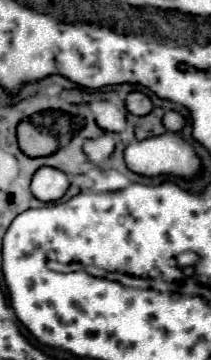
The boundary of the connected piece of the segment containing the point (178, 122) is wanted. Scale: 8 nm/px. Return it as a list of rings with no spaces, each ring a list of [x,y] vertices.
[[[167,112],[163,116],[163,124],[169,132],[181,132],[183,126],[185,126],[185,118],[179,112]]]

